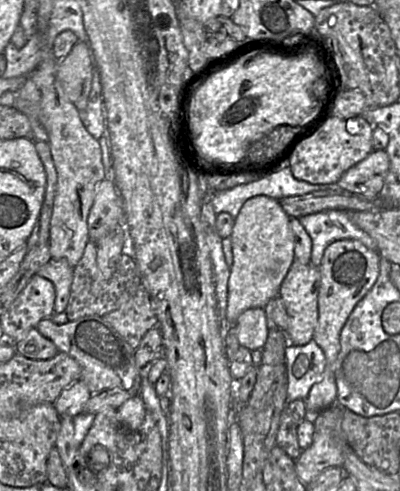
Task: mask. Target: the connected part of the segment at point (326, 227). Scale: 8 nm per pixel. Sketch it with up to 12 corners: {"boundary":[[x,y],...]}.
{"boundary":[[340,209],[299,218],[312,241],[310,263],[319,267],[334,241],[376,243]]}

